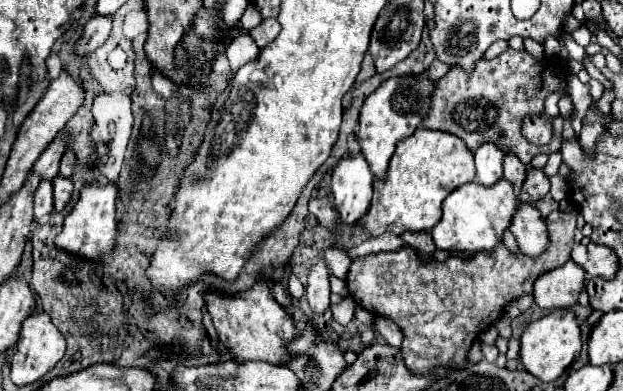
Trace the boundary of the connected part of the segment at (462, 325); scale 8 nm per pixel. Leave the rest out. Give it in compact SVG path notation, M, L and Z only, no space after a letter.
M552 211L546 217L546 227L548 227L548 249L540 257L528 257L524 253L512 253L504 243L496 245L492 253L474 253L470 259L460 259L452 257L444 263L432 261L428 265L422 265L416 257L416 251L412 247L402 247L398 251L390 253L374 253L366 257L356 257L352 261L352 267L348 271L348 291L352 299L376 315L392 319L404 333L404 343L400 347L400 353L404 357L404 365L414 373L414 375L428 375L434 373L436 369L456 369L456 367L466 367L468 351L472 343L478 339L482 331L486 331L504 311L504 307L524 295L532 293L534 281L570 259L570 249L574 245L574 229L576 229L576 215L572 213L562 213L562 211Z

